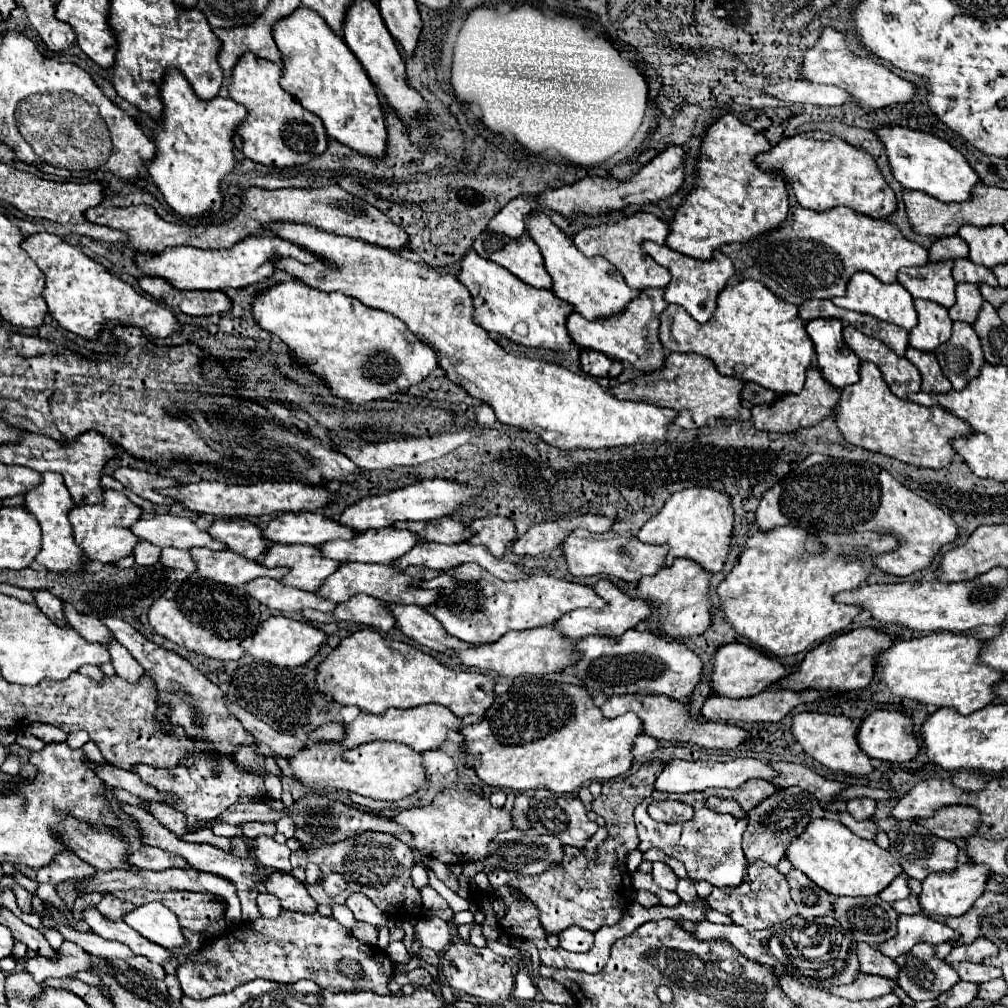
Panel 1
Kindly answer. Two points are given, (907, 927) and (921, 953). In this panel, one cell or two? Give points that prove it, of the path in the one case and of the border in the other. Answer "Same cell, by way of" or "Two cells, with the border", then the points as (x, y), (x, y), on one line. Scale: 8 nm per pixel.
Two cells, with the border (895, 959), (909, 952), (912, 946), (916, 944), (927, 942), (934, 945)

